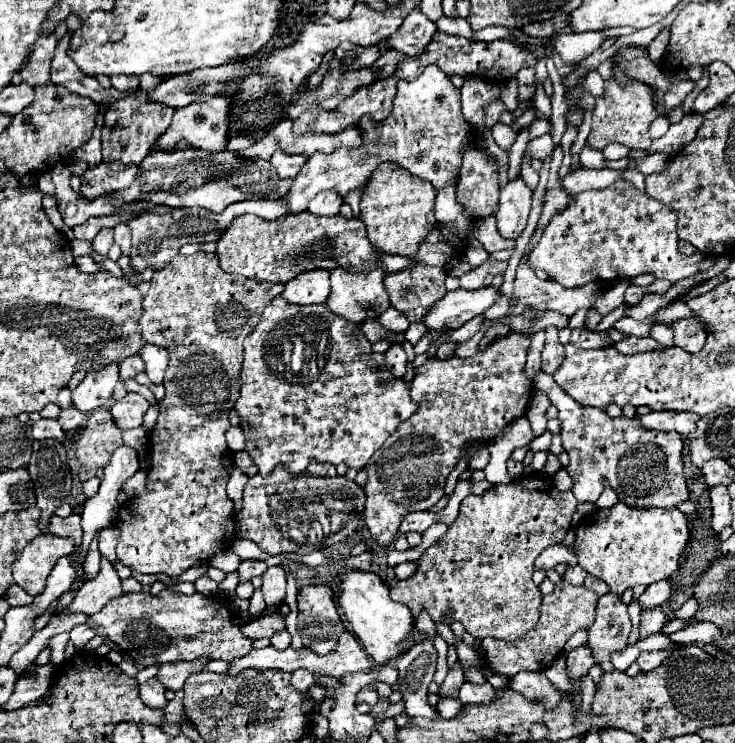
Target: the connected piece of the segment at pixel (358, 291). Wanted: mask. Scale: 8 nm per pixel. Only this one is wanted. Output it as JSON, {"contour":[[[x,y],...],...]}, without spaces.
{"contour":[[[335,269],[331,273],[331,295],[327,305],[333,313],[353,323],[379,319],[379,315],[389,309],[383,271],[345,273],[345,269]]]}

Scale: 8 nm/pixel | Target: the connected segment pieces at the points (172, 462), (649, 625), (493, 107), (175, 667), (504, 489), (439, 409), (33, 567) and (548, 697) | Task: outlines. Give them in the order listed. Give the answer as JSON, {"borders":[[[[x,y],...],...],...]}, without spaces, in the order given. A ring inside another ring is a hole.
{"borders":[[[[195,253],[195,255],[175,255],[173,261],[163,267],[161,271],[155,271],[153,279],[151,279],[151,289],[149,293],[145,295],[143,299],[143,317],[139,321],[141,325],[141,331],[145,335],[145,341],[147,343],[153,343],[153,345],[161,345],[169,351],[171,359],[169,359],[169,367],[167,367],[167,373],[165,373],[165,399],[159,403],[159,419],[157,419],[157,427],[155,427],[155,433],[151,435],[151,447],[149,447],[149,453],[151,453],[151,469],[147,473],[147,487],[141,495],[137,495],[137,499],[131,499],[127,503],[121,505],[119,509],[119,515],[117,515],[117,521],[115,525],[121,529],[121,537],[119,537],[119,543],[117,543],[117,557],[123,565],[131,567],[133,571],[139,571],[139,573],[165,573],[169,577],[177,577],[181,575],[183,571],[187,571],[189,567],[193,567],[195,563],[199,561],[207,561],[211,559],[215,553],[231,547],[231,543],[235,541],[235,519],[233,519],[233,503],[229,501],[227,493],[225,493],[225,487],[227,487],[227,479],[229,475],[225,473],[223,465],[221,465],[221,457],[225,455],[231,455],[229,453],[229,447],[225,443],[225,431],[229,427],[229,411],[233,409],[237,397],[239,397],[239,369],[243,365],[243,341],[245,337],[255,329],[263,309],[271,303],[273,297],[277,297],[279,293],[283,293],[283,285],[273,285],[273,283],[259,283],[259,281],[249,281],[247,277],[241,277],[241,275],[229,275],[225,273],[221,267],[219,267],[219,261],[217,261],[217,255],[215,253]]],[[[659,607],[641,611],[641,637],[653,635],[653,633],[661,633],[665,623],[667,623],[667,615]]],[[[493,101],[487,109],[485,109],[485,125],[491,127],[493,123],[499,121],[499,115],[505,111],[505,105],[501,101]]],[[[201,657],[201,659],[197,659],[197,661],[179,661],[179,663],[161,665],[161,669],[159,669],[159,673],[157,673],[157,679],[161,679],[161,683],[167,685],[167,689],[179,691],[179,689],[183,689],[185,679],[187,679],[191,673],[203,671],[207,663],[209,663],[209,657],[205,657],[205,659]]],[[[537,473],[521,477],[511,485],[493,485],[483,495],[467,495],[461,503],[457,521],[433,547],[421,555],[417,561],[417,573],[405,581],[399,581],[391,589],[391,599],[407,605],[415,617],[421,609],[427,609],[435,623],[451,625],[453,621],[459,621],[473,637],[515,641],[533,629],[533,625],[539,621],[539,605],[543,595],[531,579],[535,571],[533,561],[541,549],[563,541],[571,527],[571,515],[575,509],[577,499],[571,491],[559,491],[549,477],[539,477]],[[447,611],[453,611],[453,617],[445,619],[443,615]]],[[[511,331],[505,337],[493,341],[485,351],[469,359],[459,359],[459,357],[449,357],[445,361],[429,359],[425,365],[417,369],[417,375],[411,385],[411,395],[413,401],[421,403],[421,413],[413,413],[413,417],[403,421],[399,429],[389,437],[389,441],[365,465],[367,501],[363,517],[371,537],[379,545],[389,545],[393,539],[397,539],[399,525],[407,513],[429,509],[445,495],[443,489],[447,475],[453,471],[453,467],[457,467],[463,447],[467,447],[469,443],[483,443],[489,439],[493,441],[505,429],[505,425],[513,423],[515,419],[527,413],[531,383],[525,377],[525,357],[529,345],[531,345],[529,335]]],[[[53,533],[37,535],[29,541],[23,553],[13,563],[13,579],[29,595],[39,595],[45,589],[45,581],[55,567],[57,559],[73,553],[75,541],[71,537],[57,537]]],[[[521,671],[509,679],[509,687],[527,699],[541,701],[545,707],[555,707],[561,701],[561,691],[545,677],[543,671]]]]}

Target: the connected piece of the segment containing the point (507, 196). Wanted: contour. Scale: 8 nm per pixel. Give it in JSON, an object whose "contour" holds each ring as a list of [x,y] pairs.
{"contour":[[[521,175],[501,189],[497,229],[505,239],[517,239],[523,233],[531,211],[531,195],[533,191],[523,183]]]}

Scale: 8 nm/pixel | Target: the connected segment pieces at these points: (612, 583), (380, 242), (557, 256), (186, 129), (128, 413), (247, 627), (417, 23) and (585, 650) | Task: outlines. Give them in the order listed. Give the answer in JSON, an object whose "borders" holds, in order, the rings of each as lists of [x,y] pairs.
{"borders":[[[[619,501],[609,509],[595,509],[591,515],[585,515],[575,529],[573,547],[579,565],[603,579],[613,593],[621,595],[635,585],[669,579],[679,565],[687,539],[687,517],[679,509],[635,509]]],[[[381,163],[373,177],[363,187],[361,197],[361,221],[367,227],[369,241],[381,251],[401,257],[415,257],[421,241],[431,233],[433,225],[437,225],[433,217],[433,201],[435,187],[419,177],[413,177],[409,171],[403,171],[399,165]]],[[[619,179],[597,191],[579,193],[559,215],[553,215],[539,245],[527,257],[531,269],[543,269],[565,287],[581,287],[593,279],[615,281],[651,273],[671,283],[713,267],[717,257],[695,253],[685,257],[677,251],[677,213],[665,203],[641,193],[633,183]]],[[[209,95],[199,103],[191,103],[183,109],[177,109],[173,115],[173,121],[169,125],[169,129],[163,133],[163,137],[159,137],[157,147],[161,149],[171,149],[175,147],[181,139],[185,139],[187,143],[193,143],[199,149],[205,151],[227,151],[227,139],[229,139],[229,113],[231,113],[231,99],[221,97],[221,95]]],[[[127,393],[121,401],[113,405],[111,415],[119,429],[133,429],[133,427],[141,427],[143,415],[147,409],[149,409],[149,403],[145,397],[137,393]]],[[[271,613],[271,615],[263,615],[259,619],[253,619],[249,623],[245,623],[241,627],[241,633],[255,641],[255,639],[263,639],[263,637],[271,637],[275,631],[285,629],[285,617],[281,613]]],[[[417,7],[411,15],[407,15],[403,25],[389,37],[389,49],[397,49],[413,57],[421,55],[425,53],[435,33],[437,33],[435,23],[429,21]]],[[[587,645],[571,649],[567,655],[567,669],[569,669],[569,675],[575,683],[579,681],[581,675],[587,675],[589,667],[593,667],[593,665],[595,665],[595,661],[593,661],[591,649]]]]}

